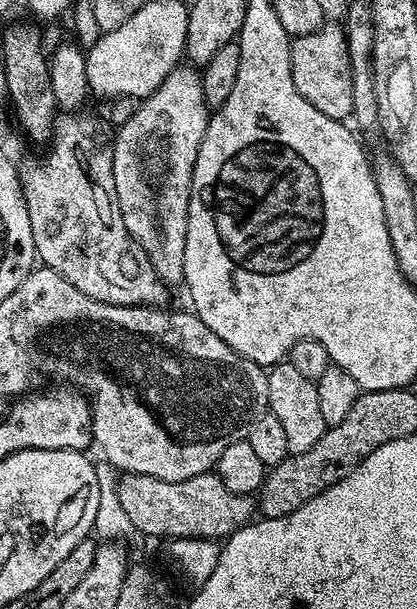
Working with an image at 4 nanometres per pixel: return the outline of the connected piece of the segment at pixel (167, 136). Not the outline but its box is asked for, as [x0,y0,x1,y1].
[114,63,209,287]

